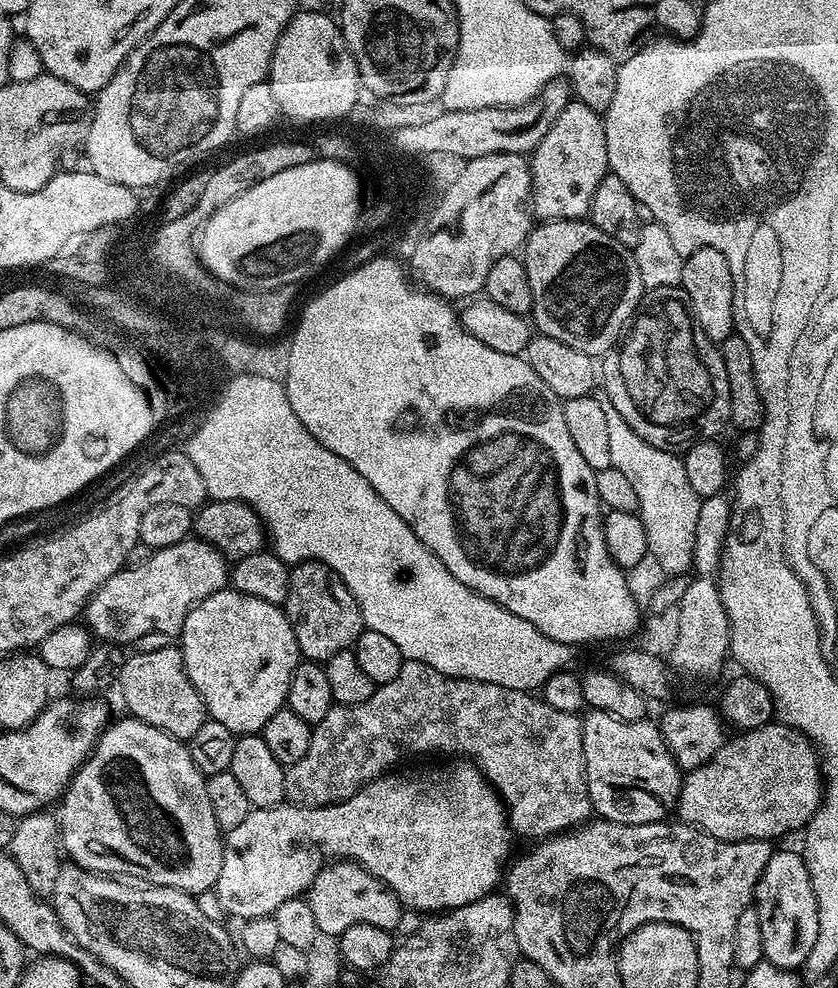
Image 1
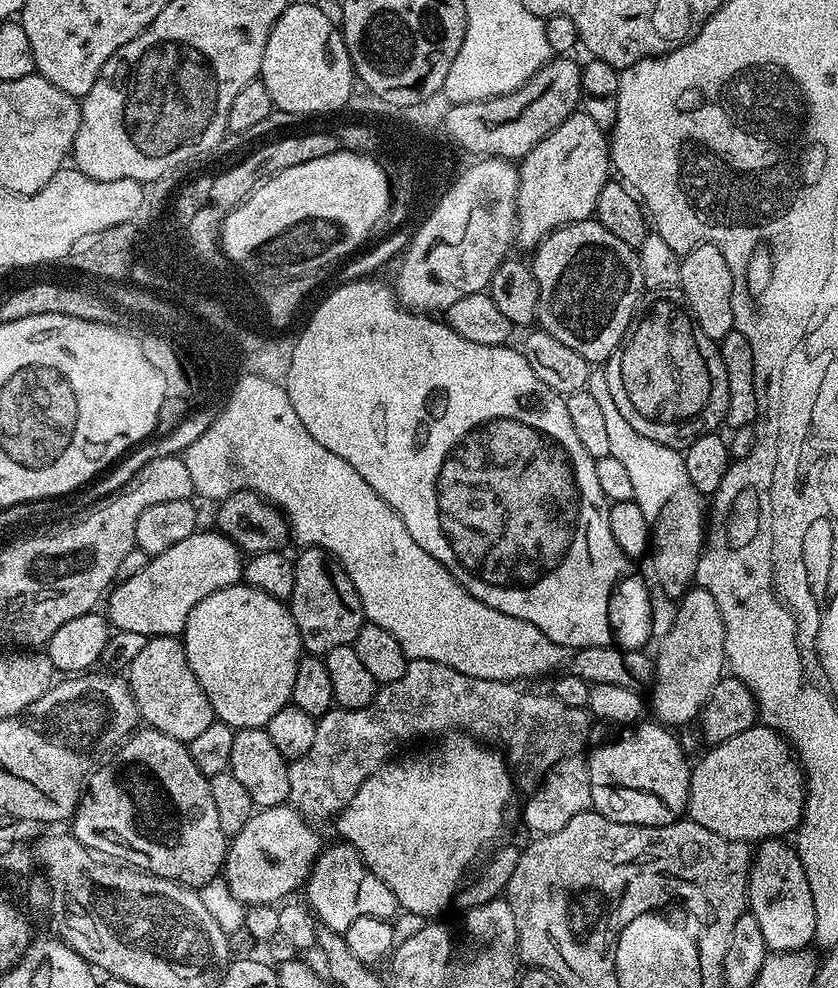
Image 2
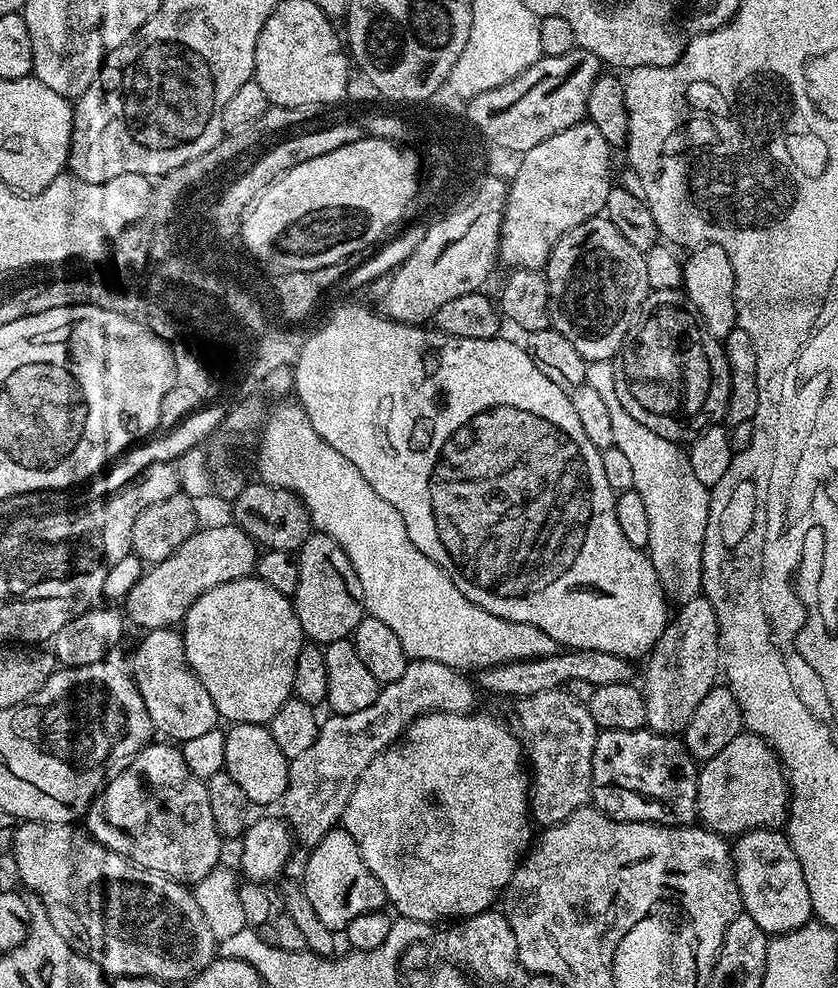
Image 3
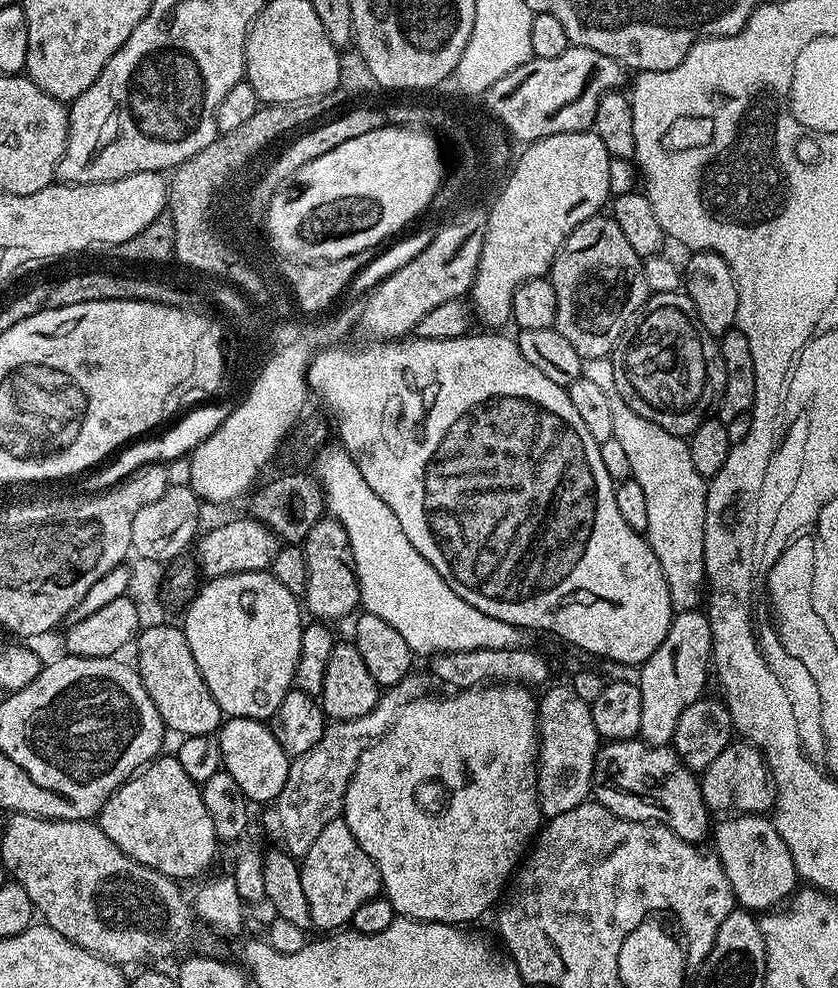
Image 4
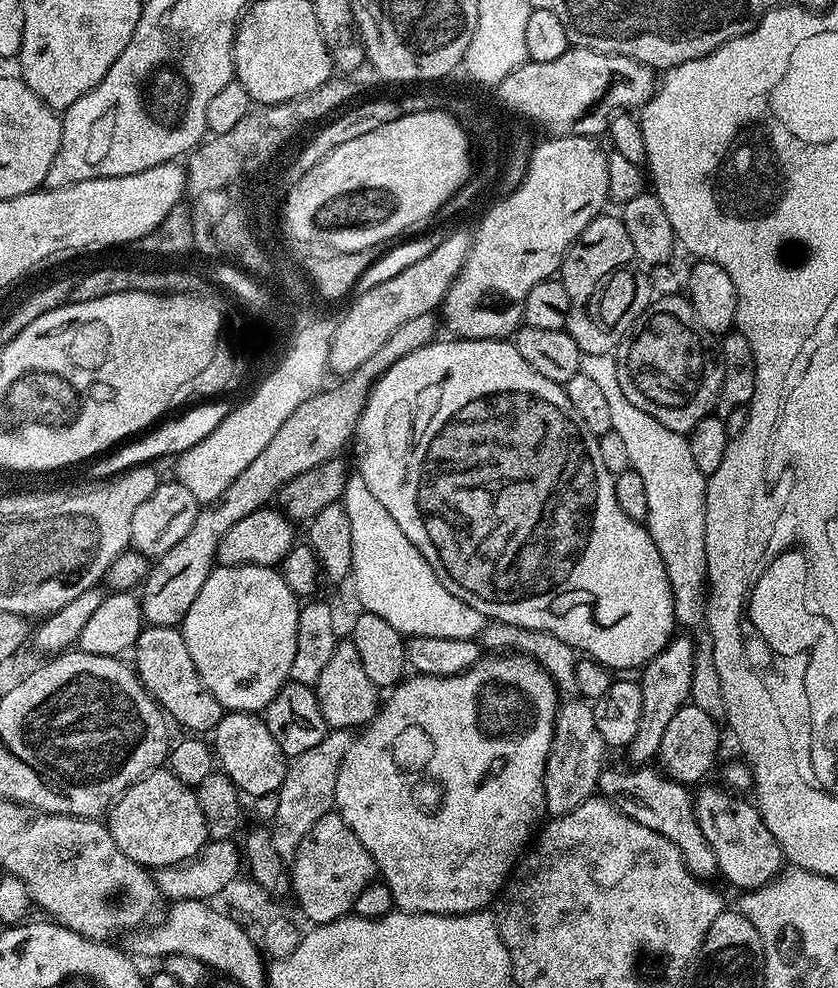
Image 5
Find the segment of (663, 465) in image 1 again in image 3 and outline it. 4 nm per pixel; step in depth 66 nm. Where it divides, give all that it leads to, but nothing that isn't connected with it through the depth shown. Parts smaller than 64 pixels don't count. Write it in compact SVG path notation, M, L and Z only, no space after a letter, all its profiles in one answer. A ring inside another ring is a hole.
M612 360L588 361L584 383L598 390L602 402L606 402L606 410L610 410L612 443L626 454L634 474L634 491L642 494L646 514L650 517L648 557L652 559L665 597L679 606L702 592L702 542L706 538L710 489L698 482L687 451L677 441L654 434L654 430L642 426L638 418L626 414L622 402L618 402L617 379L618 368Z

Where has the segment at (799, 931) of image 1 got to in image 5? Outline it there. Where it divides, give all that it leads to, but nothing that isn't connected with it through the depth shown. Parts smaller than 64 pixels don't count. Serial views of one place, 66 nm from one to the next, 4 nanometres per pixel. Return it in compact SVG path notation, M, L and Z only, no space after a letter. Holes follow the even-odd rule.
M701 787L701 792L697 791L694 796L694 814L720 864L719 875L725 876L739 890L751 890L769 884L785 867L784 851L778 846L774 834L766 830L766 822L762 822L755 803L748 801L747 804L744 798L733 794L727 787L719 787Z

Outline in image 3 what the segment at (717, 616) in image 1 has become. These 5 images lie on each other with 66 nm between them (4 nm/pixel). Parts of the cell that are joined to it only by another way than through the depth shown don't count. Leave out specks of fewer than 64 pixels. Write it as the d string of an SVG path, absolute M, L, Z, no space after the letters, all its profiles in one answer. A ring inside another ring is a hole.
M704 595L695 596L675 609L646 663L648 669L644 672L642 683L646 727L663 736L683 733L694 710L698 710L698 702L702 702L702 698L706 698L706 694L717 687L722 672L718 618L714 614L714 606L710 606Z

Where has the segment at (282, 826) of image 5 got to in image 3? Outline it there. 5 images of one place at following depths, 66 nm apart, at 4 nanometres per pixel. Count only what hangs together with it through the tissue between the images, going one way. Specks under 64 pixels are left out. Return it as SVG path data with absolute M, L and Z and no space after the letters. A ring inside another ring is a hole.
M409 660L408 665L406 666L406 671L403 672L402 678L398 678L398 682L394 682L393 684L386 684L386 685L383 685L383 687L381 687L380 693L378 694L378 698L374 702L374 706L366 706L366 710L357 710L354 714L346 714L345 716L337 716L335 714L332 714L332 715L329 715L330 718L328 721L325 719L323 721L323 723L321 723L320 729L318 730L318 738L314 738L314 746L308 747L308 749L306 749L306 751L304 753L298 754L298 758L294 758L289 763L289 765L288 765L288 785L286 786L286 790L284 791L284 799L282 801L282 807L284 807L284 816L285 816L285 817L283 816L283 819L286 821L286 824L287 824L286 819L288 819L288 824L290 827L292 827L293 834L296 835L297 838L300 839L301 842L305 844L305 849L311 850L311 848L313 846L315 846L316 843L319 842L319 840L324 835L326 835L326 833L328 833L328 831L331 830L331 828L337 827L337 825L339 825L341 823L341 821L343 821L344 811L346 810L346 806L348 805L348 799L350 798L350 794L354 790L354 786L358 782L358 778L366 770L366 766L370 766L370 762L374 762L374 758L377 756L377 754L379 752L386 751L388 749L388 747L391 746L391 744L396 743L396 741L399 740L401 736L403 736L404 731L407 730L408 725L411 724L412 721L416 720L420 716L425 716L427 712L471 712L471 711L473 711L473 709L475 709L477 707L477 704L476 704L476 692L478 693L477 685L475 683L473 683L473 681L471 679L470 679L470 681L468 681L467 678L464 676L467 676L467 675L461 674L459 671L457 671L457 669L451 668L450 666L446 666L442 662L430 662L429 660Z

